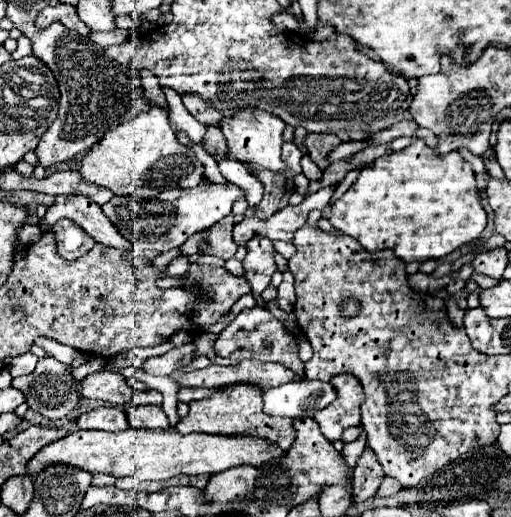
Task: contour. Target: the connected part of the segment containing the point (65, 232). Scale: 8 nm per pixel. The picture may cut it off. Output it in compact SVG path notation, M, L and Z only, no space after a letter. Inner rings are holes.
M59 219L53 229L55 233L55 243L57 243L57 251L63 259L79 259L85 253L89 253L95 245L95 241L73 221L69 219Z

